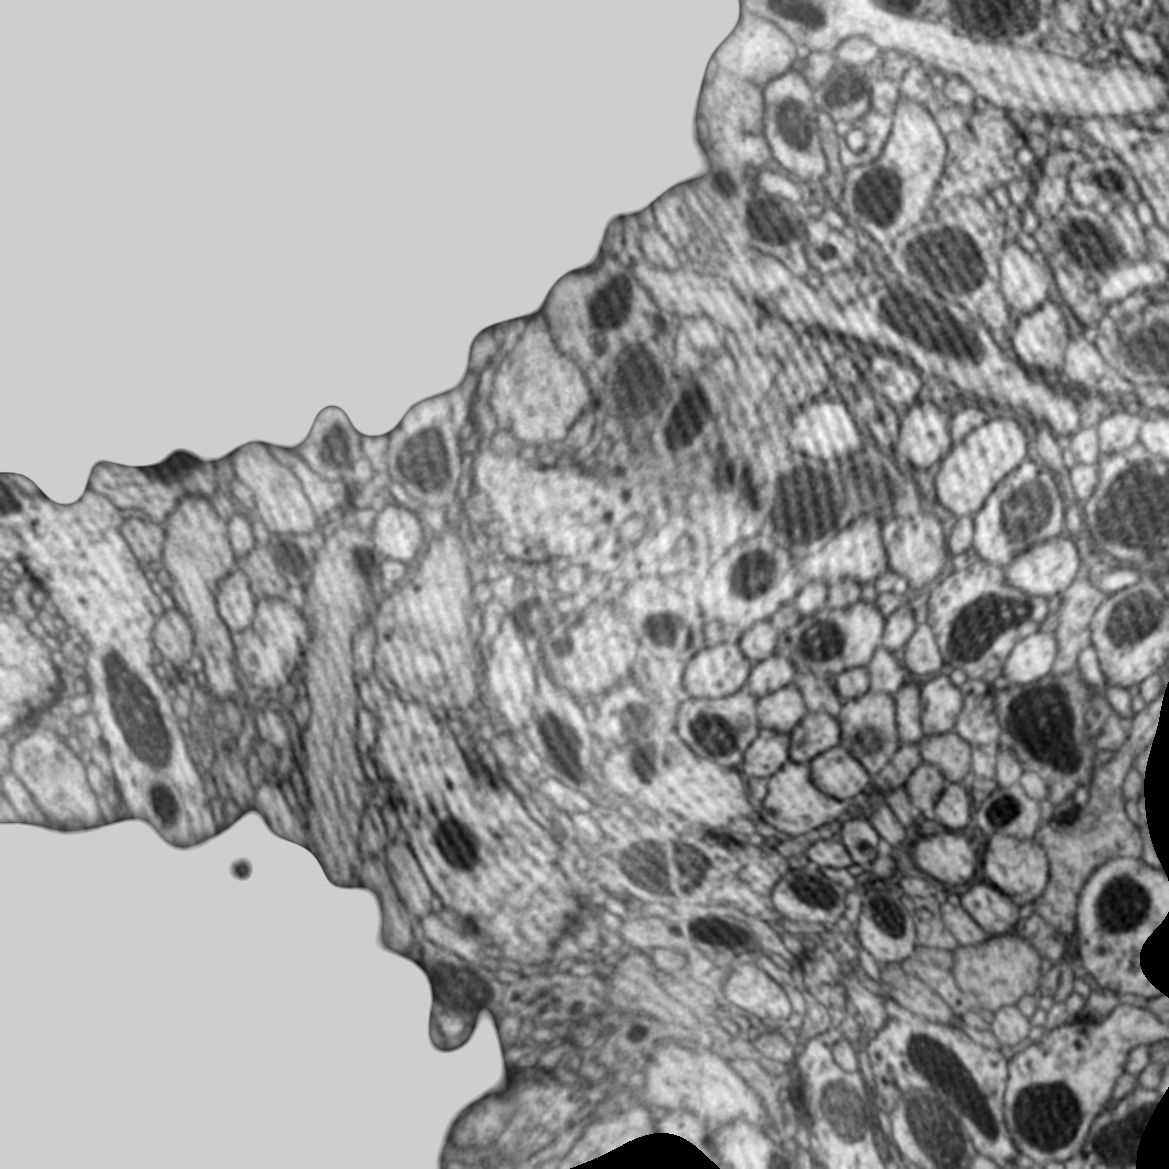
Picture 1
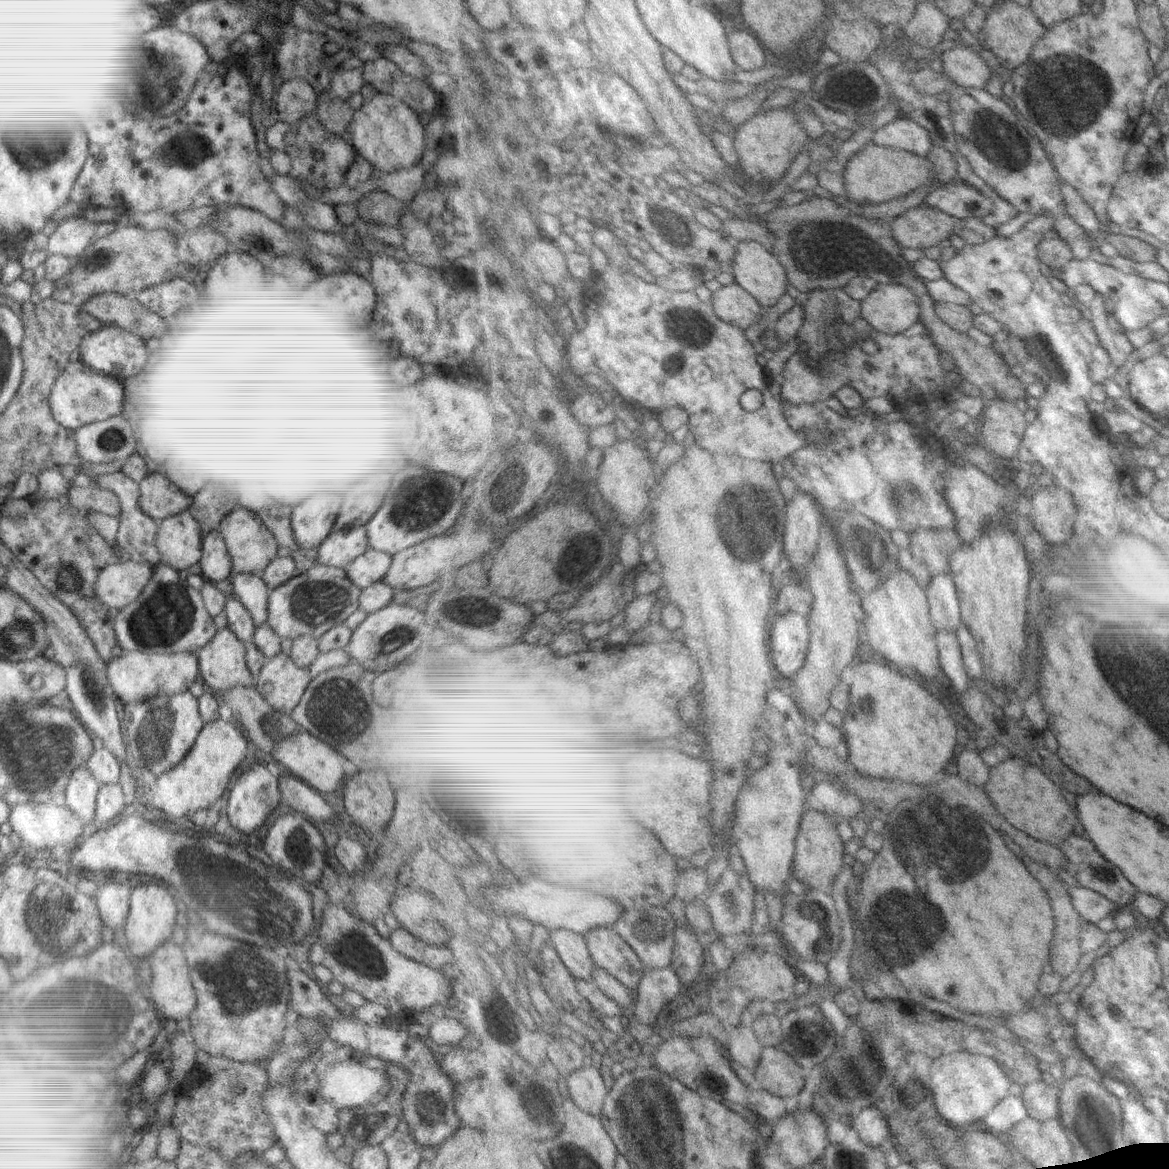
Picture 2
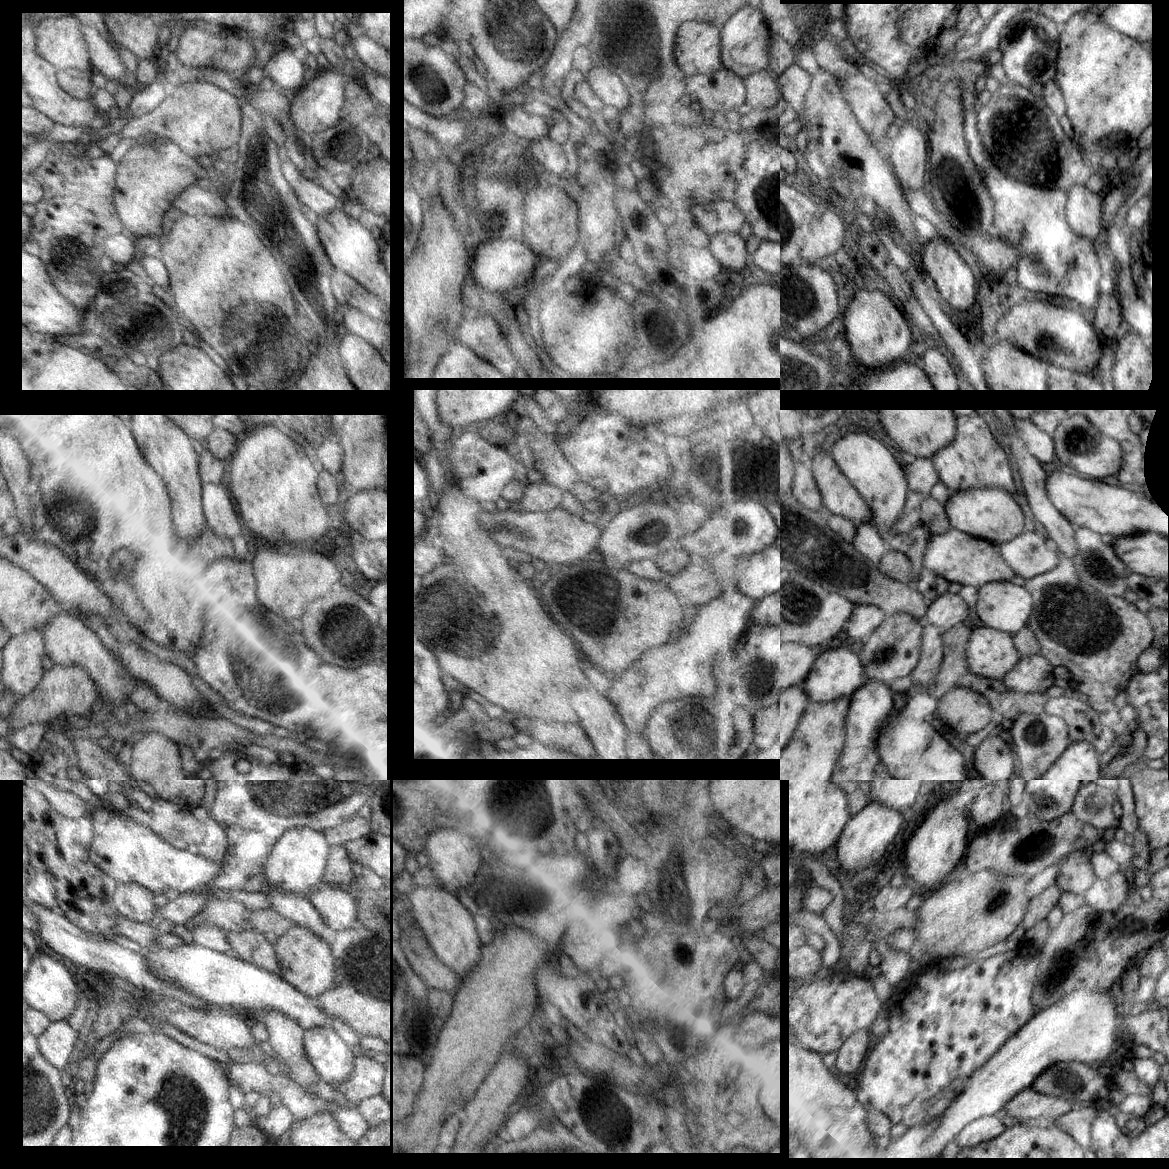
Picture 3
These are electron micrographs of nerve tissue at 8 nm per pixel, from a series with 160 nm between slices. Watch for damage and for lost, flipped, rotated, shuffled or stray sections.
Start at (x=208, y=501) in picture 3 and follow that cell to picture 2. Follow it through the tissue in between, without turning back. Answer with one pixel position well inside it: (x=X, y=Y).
(x=943, y=601)

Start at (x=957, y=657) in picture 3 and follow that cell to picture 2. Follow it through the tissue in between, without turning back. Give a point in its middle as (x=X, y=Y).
(x=207, y=504)

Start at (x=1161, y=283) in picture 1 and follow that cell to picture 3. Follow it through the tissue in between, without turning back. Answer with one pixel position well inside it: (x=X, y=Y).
(x=1023, y=136)

